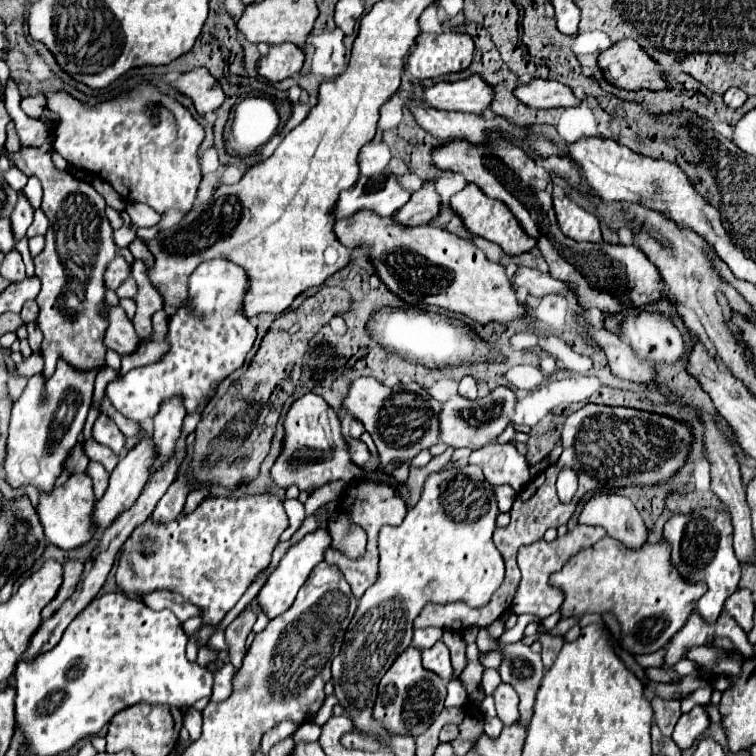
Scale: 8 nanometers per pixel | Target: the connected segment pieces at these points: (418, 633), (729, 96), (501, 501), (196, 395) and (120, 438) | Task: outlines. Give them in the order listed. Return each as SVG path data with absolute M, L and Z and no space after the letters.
M416 628L414 630L414 646L418 648L430 648L442 638L442 628Z
M730 88L724 92L724 102L730 106L730 108L740 108L744 102L746 102L746 92L740 90L740 88Z
M504 484L504 486L496 486L494 492L496 492L496 498L498 498L498 510L500 512L508 512L512 508L514 498L516 498L514 488L510 488L510 486Z
M216 258L202 262L190 276L190 302L180 308L168 322L170 352L156 364L134 368L106 386L106 396L114 408L134 422L152 418L162 400L180 396L188 412L196 410L200 398L216 390L216 386L244 364L256 340L256 328L242 314L240 302L246 288L244 270L228 260Z
M100 414L98 418L96 418L96 422L94 422L94 428L92 428L92 440L96 440L96 442L100 442L104 446L108 446L108 448L112 448L116 454L122 454L124 452L124 434L116 428L116 424L108 418L108 416L104 416L104 414Z

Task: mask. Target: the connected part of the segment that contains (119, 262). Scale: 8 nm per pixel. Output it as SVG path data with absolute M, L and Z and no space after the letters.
M118 254L118 256L106 266L104 286L106 286L108 290L116 290L126 278L130 278L130 266L128 266L126 260Z

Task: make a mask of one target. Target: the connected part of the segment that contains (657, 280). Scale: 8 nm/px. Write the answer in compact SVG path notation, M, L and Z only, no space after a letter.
M452 140L436 148L436 156L432 156L432 160L440 170L458 172L466 182L476 184L488 198L504 202L524 232L540 242L538 250L550 266L550 276L566 282L584 310L598 308L604 314L616 316L622 310L644 308L670 298L658 268L634 244L578 244L560 232L552 208L552 178L522 148L514 144L476 148L472 144L464 144L464 140Z

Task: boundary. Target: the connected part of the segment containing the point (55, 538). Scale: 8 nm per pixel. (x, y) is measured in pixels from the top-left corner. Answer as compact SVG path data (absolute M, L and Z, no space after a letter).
M72 474L64 486L58 486L52 490L52 496L40 496L38 516L50 544L62 550L74 550L88 544L96 532L92 524L94 502L96 500L92 492L92 480L88 474Z

